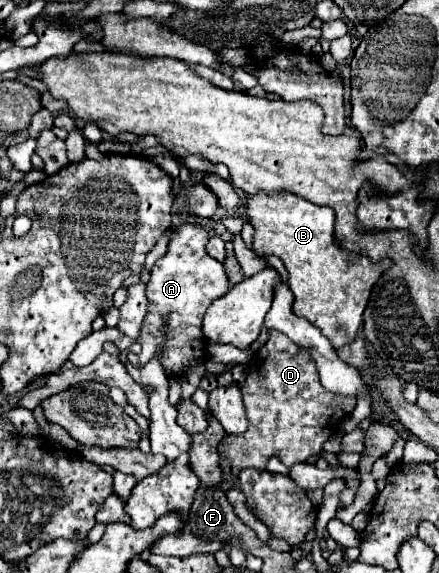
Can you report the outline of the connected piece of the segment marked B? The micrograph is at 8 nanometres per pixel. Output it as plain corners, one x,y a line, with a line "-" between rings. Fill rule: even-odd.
291,192
253,194
243,198
245,214
253,226
253,252
263,256
277,256
283,260
289,274
289,286
295,294
293,314
307,318
317,326
333,348
341,348
355,340
363,310
371,296
371,288
379,276
391,266
389,260
371,262
355,252
341,250
333,244
335,214
327,206
317,206

